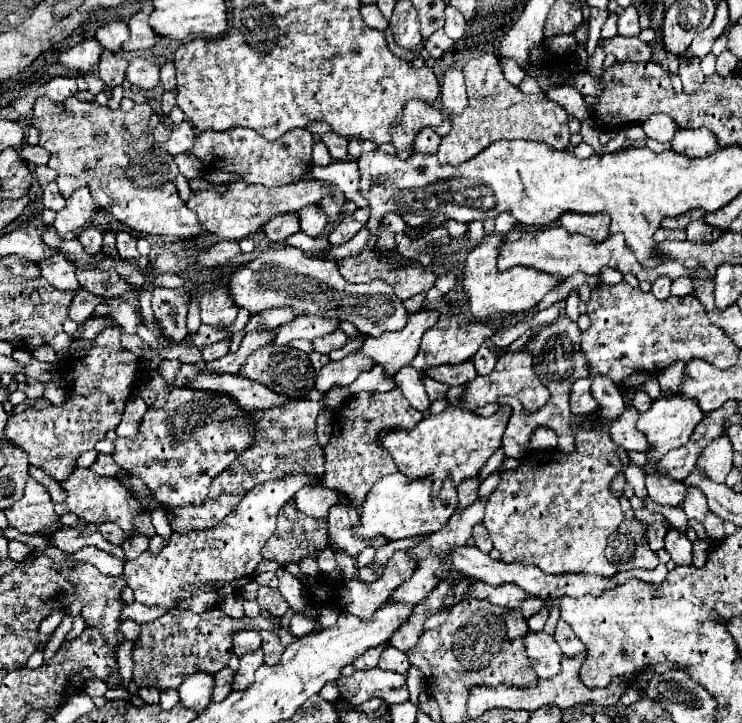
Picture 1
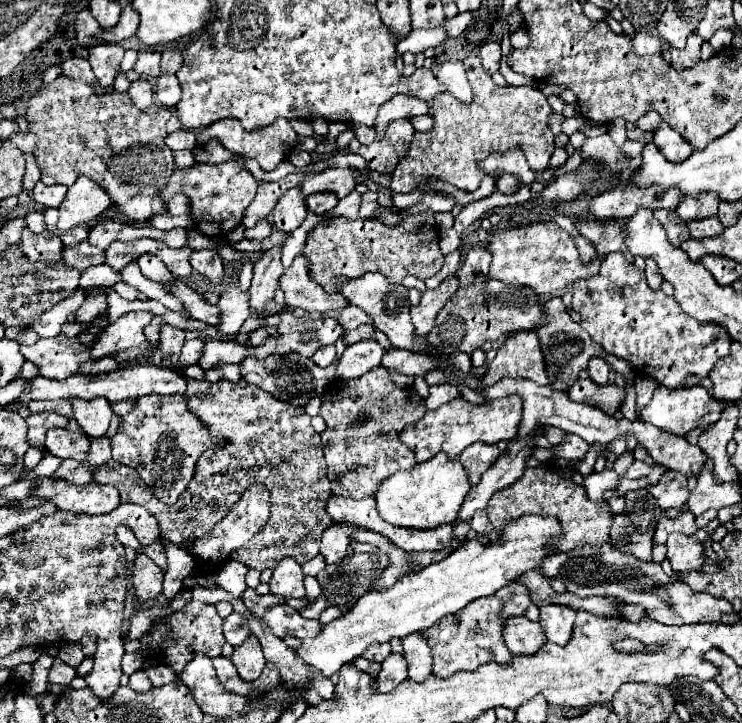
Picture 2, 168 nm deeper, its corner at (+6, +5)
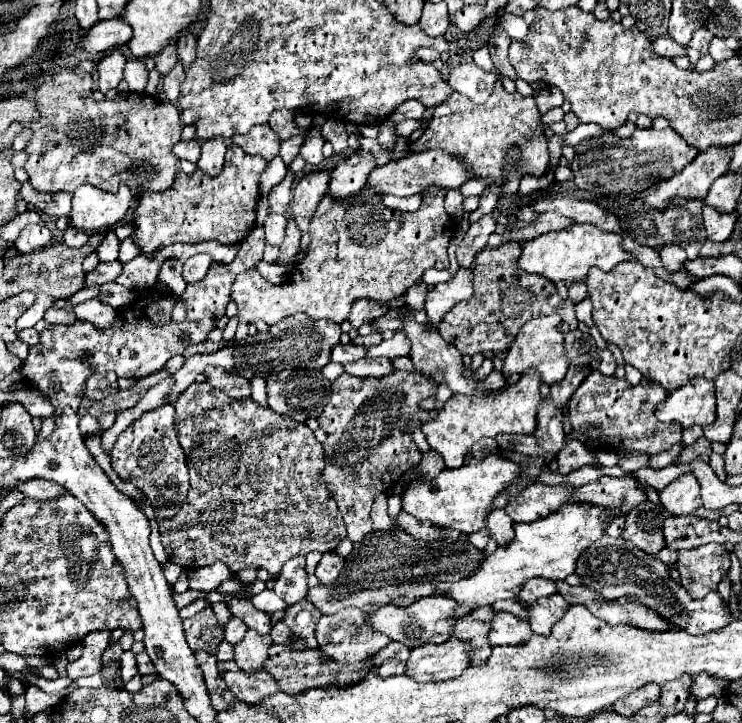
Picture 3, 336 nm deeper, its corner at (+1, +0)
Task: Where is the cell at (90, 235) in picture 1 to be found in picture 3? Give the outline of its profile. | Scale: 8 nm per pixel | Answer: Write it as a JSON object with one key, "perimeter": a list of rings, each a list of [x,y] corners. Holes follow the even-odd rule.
{"perimeter":[[[67,228],[65,236],[63,236],[63,242],[71,248],[81,248],[87,244],[87,240],[89,240],[89,236],[85,232],[73,232],[73,228]]]}

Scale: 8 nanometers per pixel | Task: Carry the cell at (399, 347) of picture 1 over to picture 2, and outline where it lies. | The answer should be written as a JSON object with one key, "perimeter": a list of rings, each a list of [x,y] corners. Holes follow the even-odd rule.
{"perimeter":[[[450,275],[436,289],[426,289],[422,293],[420,303],[410,309],[412,323],[414,323],[418,335],[428,335],[432,331],[438,311],[446,305],[446,301],[454,295],[454,291],[458,291],[458,287],[460,287],[458,277]]]}

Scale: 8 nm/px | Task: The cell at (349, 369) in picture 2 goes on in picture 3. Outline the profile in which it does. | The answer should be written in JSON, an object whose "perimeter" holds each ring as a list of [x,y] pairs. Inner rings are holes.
{"perimeter":[[[395,332],[395,336],[391,340],[383,340],[377,346],[369,346],[365,358],[397,358],[397,356],[407,356],[409,354],[409,340],[405,340],[405,336],[401,336],[401,332]]]}

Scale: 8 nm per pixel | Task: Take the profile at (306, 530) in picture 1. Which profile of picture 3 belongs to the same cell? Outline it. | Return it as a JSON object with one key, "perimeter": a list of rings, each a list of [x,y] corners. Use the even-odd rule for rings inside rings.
{"perimeter":[[[193,382],[175,402],[175,428],[177,434],[181,436],[181,446],[185,448],[185,456],[189,460],[189,474],[191,474],[191,488],[189,494],[181,506],[181,510],[173,516],[173,518],[163,518],[161,520],[161,542],[163,548],[169,556],[169,562],[179,564],[183,570],[195,570],[195,568],[203,568],[203,566],[211,566],[213,562],[225,562],[229,566],[229,570],[245,570],[245,568],[263,568],[269,574],[277,576],[279,570],[283,568],[283,564],[289,558],[295,556],[305,556],[313,550],[317,552],[331,552],[333,548],[339,546],[339,542],[347,536],[345,532],[345,524],[341,520],[339,508],[335,498],[329,494],[325,480],[323,480],[323,468],[325,468],[325,454],[323,454],[323,444],[315,438],[313,430],[309,430],[307,424],[301,424],[289,416],[279,416],[277,412],[273,412],[269,406],[259,406],[253,398],[245,398],[245,400],[237,400],[227,396],[225,392],[213,388],[207,382]]]}

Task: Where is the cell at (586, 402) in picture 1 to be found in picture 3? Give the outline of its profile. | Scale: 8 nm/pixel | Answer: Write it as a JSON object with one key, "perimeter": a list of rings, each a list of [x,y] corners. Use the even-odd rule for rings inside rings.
{"perimeter":[[[593,370],[589,376],[581,382],[577,392],[571,396],[567,410],[569,410],[569,422],[573,426],[573,432],[577,434],[577,440],[583,442],[587,436],[590,440],[601,441],[607,446],[611,446],[617,452],[631,452],[639,450],[645,454],[659,454],[669,450],[673,444],[681,442],[681,426],[679,424],[661,424],[653,416],[653,408],[665,400],[665,388],[661,388],[657,382],[651,382],[643,378],[639,386],[627,386],[627,384],[617,384],[609,382],[609,376],[603,376],[601,372]],[[611,388],[611,392],[609,392]],[[609,398],[613,404],[619,404],[619,408],[625,410],[609,410]],[[599,429],[601,432],[599,433]],[[679,434],[679,440],[675,440]]]}

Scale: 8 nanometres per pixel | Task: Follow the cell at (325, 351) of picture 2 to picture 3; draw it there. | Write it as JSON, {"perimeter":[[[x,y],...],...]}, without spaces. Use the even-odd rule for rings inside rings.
{"perimeter":[[[337,344],[331,352],[331,362],[337,362],[337,364],[353,364],[357,360],[361,360],[365,356],[365,348],[361,346],[353,346],[353,344]]]}

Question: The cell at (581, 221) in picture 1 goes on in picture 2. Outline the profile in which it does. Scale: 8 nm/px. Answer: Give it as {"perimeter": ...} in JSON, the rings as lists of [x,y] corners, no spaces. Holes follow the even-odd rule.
{"perimeter":[[[614,187],[612,191],[594,197],[590,203],[590,213],[598,221],[612,221],[612,219],[626,219],[634,215],[638,207],[654,209],[676,209],[680,203],[680,191],[660,191],[656,195],[656,187],[648,187],[648,191],[640,191],[638,187]]]}

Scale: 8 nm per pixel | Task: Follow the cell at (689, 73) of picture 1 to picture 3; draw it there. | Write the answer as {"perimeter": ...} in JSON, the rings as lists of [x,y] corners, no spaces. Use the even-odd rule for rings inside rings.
{"perimeter":[[[705,26],[699,28],[699,30],[693,34],[691,42],[685,46],[687,58],[689,58],[691,64],[697,64],[697,62],[709,52],[709,42],[711,42],[711,38],[713,38],[713,34],[711,34]]]}

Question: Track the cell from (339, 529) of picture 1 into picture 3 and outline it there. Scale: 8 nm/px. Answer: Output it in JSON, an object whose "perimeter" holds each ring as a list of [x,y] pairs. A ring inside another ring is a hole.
{"perimeter":[[[325,552],[321,562],[317,564],[317,570],[315,570],[315,576],[321,580],[321,584],[327,584],[327,582],[335,582],[341,568],[343,568],[343,558],[335,552]]]}

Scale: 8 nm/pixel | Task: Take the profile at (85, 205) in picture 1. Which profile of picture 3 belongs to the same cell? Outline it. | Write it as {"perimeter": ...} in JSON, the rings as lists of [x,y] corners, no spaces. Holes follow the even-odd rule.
{"perimeter":[[[89,184],[73,192],[71,226],[83,232],[115,226],[131,206],[131,192],[121,184],[121,190],[111,194]]]}

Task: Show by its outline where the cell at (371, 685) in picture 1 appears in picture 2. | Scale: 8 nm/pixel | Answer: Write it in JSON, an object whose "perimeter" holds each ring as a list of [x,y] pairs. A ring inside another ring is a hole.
{"perimeter":[[[392,653],[392,655],[388,655],[388,659],[384,659],[384,663],[382,663],[382,671],[380,671],[380,675],[378,675],[378,683],[380,683],[380,685],[376,687],[376,691],[388,693],[388,691],[396,689],[406,677],[408,677],[408,663],[406,663],[404,655]]]}

